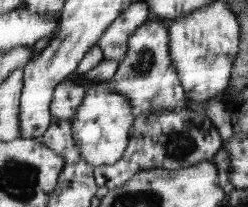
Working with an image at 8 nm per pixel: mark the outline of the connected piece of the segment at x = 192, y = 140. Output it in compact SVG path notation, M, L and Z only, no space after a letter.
M181 110L179 113L161 112L157 118L149 118L136 112L129 146L121 159L113 165L94 167L97 185L116 190L141 170L151 168L176 170L213 160L222 147L221 136L208 114L198 115L190 110Z

